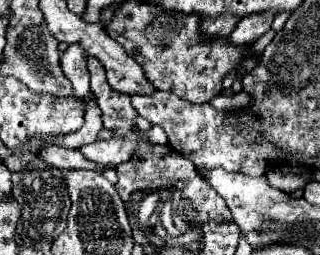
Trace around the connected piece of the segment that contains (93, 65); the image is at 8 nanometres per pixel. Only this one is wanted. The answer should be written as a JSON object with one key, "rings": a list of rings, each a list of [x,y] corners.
{"rings":[[[87,57],[87,69],[91,73],[91,91],[103,111],[103,127],[111,129],[115,139],[123,139],[127,133],[139,131],[135,127],[135,117],[139,113],[135,113],[131,97],[109,87],[101,61],[97,57]]]}

